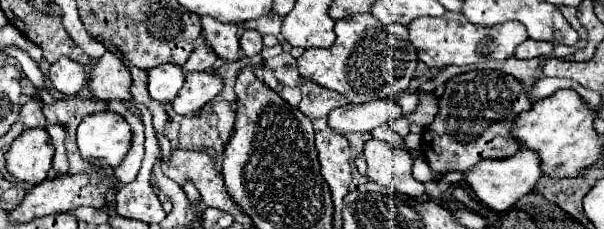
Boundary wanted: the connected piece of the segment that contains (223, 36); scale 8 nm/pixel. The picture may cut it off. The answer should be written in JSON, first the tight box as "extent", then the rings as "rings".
{"extent":[202,19,240,63],"rings":[[[202,19],[202,29],[204,29],[204,39],[206,43],[214,49],[214,53],[232,63],[240,59],[240,45],[238,45],[238,29],[236,25],[226,25],[216,19]]]}

